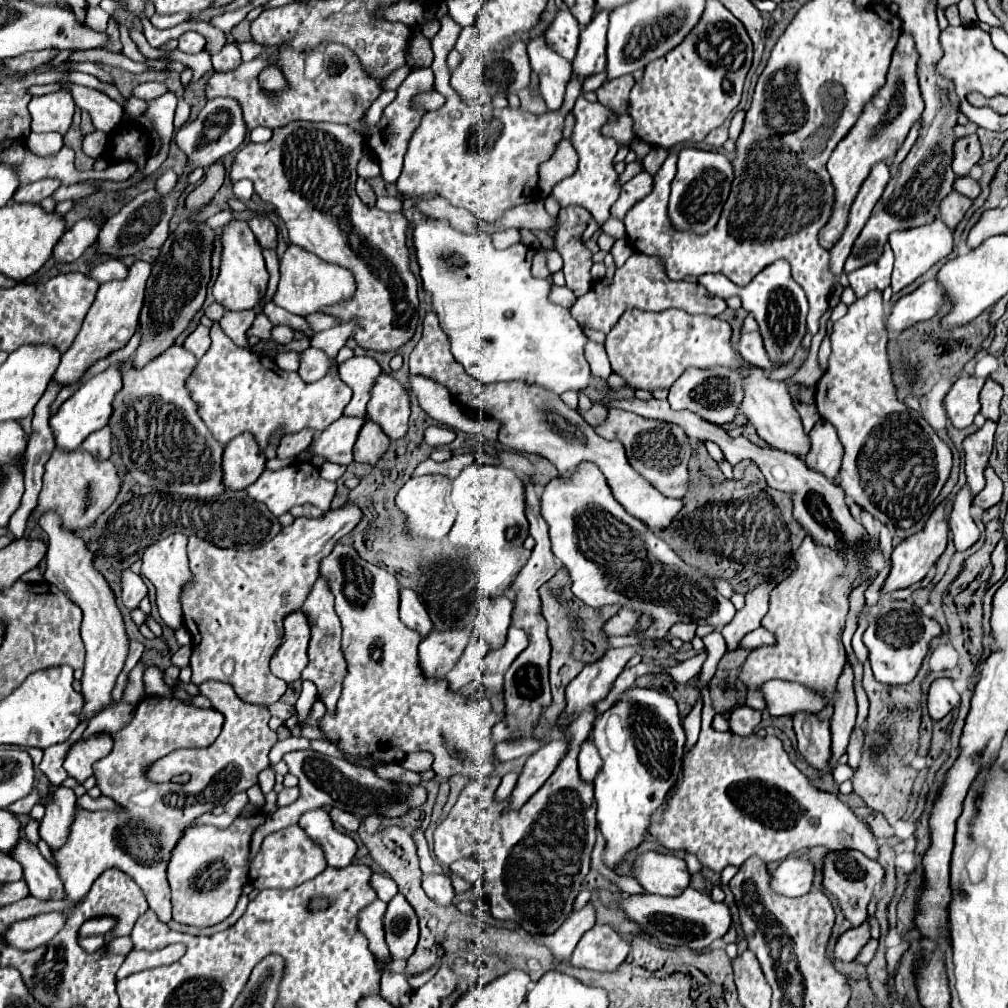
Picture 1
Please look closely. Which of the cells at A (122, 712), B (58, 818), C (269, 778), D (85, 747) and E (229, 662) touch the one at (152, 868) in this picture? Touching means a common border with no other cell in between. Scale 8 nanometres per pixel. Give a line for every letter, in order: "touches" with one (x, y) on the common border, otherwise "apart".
A: touches (126, 724)
B: touches (69, 832)
C: touches (261, 771)
D: touches (105, 755)
E: touches (234, 691)

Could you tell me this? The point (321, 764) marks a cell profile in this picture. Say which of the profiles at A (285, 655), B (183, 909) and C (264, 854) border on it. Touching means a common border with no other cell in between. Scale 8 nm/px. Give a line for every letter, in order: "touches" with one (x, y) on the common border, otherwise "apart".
A: apart
B: touches (252, 836)
C: touches (271, 833)

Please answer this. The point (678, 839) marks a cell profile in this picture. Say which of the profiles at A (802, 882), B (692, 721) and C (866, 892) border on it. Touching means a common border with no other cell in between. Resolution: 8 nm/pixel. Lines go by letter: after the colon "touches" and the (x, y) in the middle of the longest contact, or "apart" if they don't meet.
A: touches (790, 855)
B: touches (701, 725)
C: touches (855, 850)

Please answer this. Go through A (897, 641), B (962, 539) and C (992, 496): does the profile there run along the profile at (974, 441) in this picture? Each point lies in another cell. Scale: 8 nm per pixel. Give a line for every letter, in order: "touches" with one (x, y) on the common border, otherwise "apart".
A: apart
B: touches (970, 491)
C: touches (985, 483)

